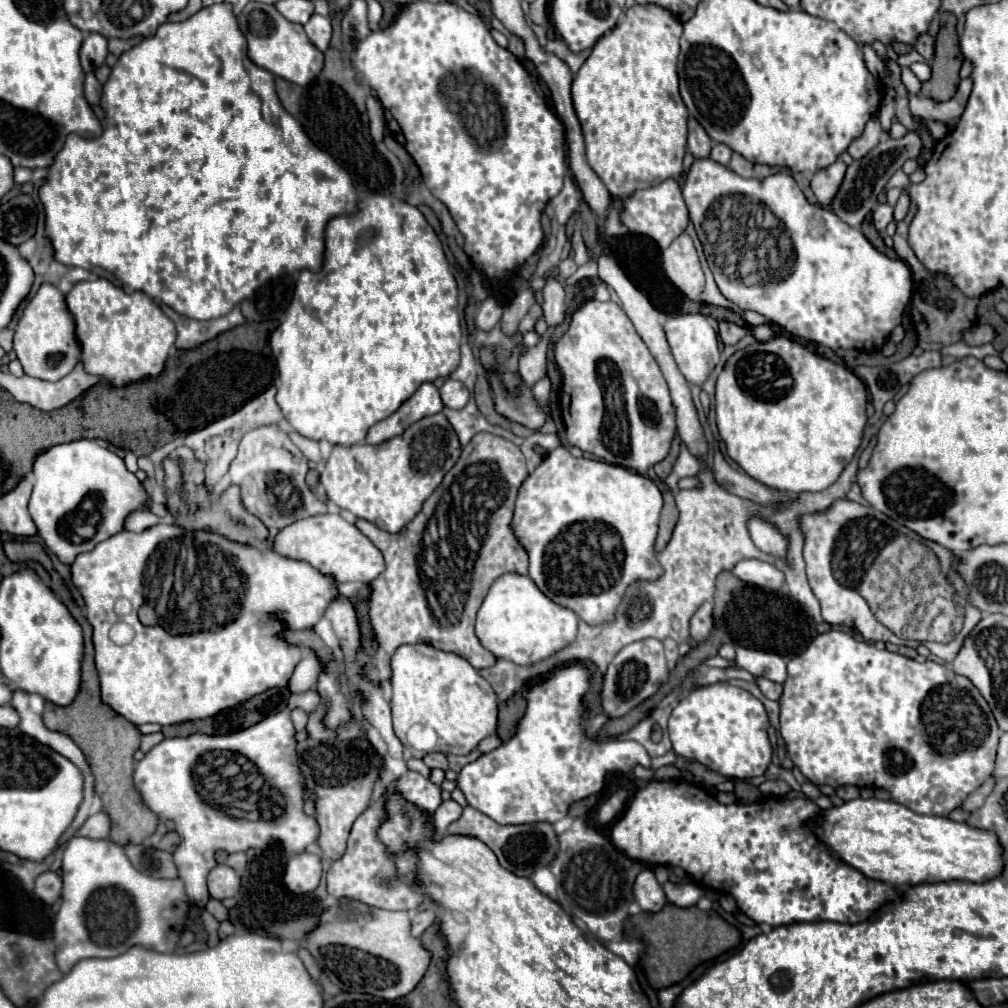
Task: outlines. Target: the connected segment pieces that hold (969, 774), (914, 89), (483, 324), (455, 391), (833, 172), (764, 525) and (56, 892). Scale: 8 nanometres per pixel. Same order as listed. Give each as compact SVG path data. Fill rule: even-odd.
M830 630L830 632L818 634L812 640L812 644L806 648L806 652L802 652L800 656L796 656L788 662L788 678L784 682L784 692L780 696L780 734L786 742L788 756L794 762L794 766L816 786L828 784L832 788L838 788L840 784L842 786L852 784L858 788L884 788L892 794L894 802L904 804L906 808L910 808L918 814L948 816L952 810L962 806L962 802L966 800L968 794L972 794L978 786L982 786L982 782L988 776L992 776L994 760L996 760L996 748L998 748L998 738L1000 738L998 724L996 724L984 696L980 696L978 690L976 690L976 694L972 694L972 690L974 690L974 686L968 678L946 672L946 666L942 666L942 664L936 664L932 660L926 660L920 664L906 656L900 656L900 654L894 654L888 650L878 650L874 644L856 640L854 636L850 636L846 632ZM944 696L948 696L952 700L952 704L946 704Z
M902 68L902 80L904 80L906 88L908 88L914 96L920 94L920 82L918 82L918 78L910 72L910 68Z
M490 296L490 298L484 300L484 302L480 304L480 308L478 308L476 326L478 326L480 330L492 330L494 324L502 318L502 310L504 310L504 306L500 304L500 300L496 300L496 298Z
M448 378L444 382L444 386L440 388L440 396L442 396L444 406L448 406L452 410L460 410L460 408L464 408L468 404L470 392L468 392L468 388L462 382Z
M836 160L828 168L822 168L812 176L812 192L816 194L818 204L822 204L822 206L830 204L832 196L838 192L840 184L842 184L844 172L846 172L846 164L842 160Z
M750 520L748 530L752 532L752 540L760 550L772 552L774 556L784 556L784 548L788 548L788 540L784 540L784 536L780 536L780 532L772 528L772 524L768 524L766 520Z
M44 872L38 876L36 886L34 886L34 894L44 900L46 904L54 904L60 898L62 892L62 878L56 872Z

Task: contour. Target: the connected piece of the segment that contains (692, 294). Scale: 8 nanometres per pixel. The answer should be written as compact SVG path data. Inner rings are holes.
M682 232L662 252L662 266L676 288L680 288L690 300L700 302L700 294L704 290L704 272L692 238L686 232Z

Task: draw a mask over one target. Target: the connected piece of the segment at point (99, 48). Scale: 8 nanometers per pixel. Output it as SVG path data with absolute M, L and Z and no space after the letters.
M92 32L80 48L80 62L84 72L94 72L96 68L100 68L106 56L108 56L108 40L102 34Z

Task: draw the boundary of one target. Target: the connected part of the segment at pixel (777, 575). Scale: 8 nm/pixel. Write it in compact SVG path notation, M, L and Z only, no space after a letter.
M742 560L734 568L734 576L748 584L768 588L768 590L780 590L786 584L784 572L778 570L774 564L762 560Z

